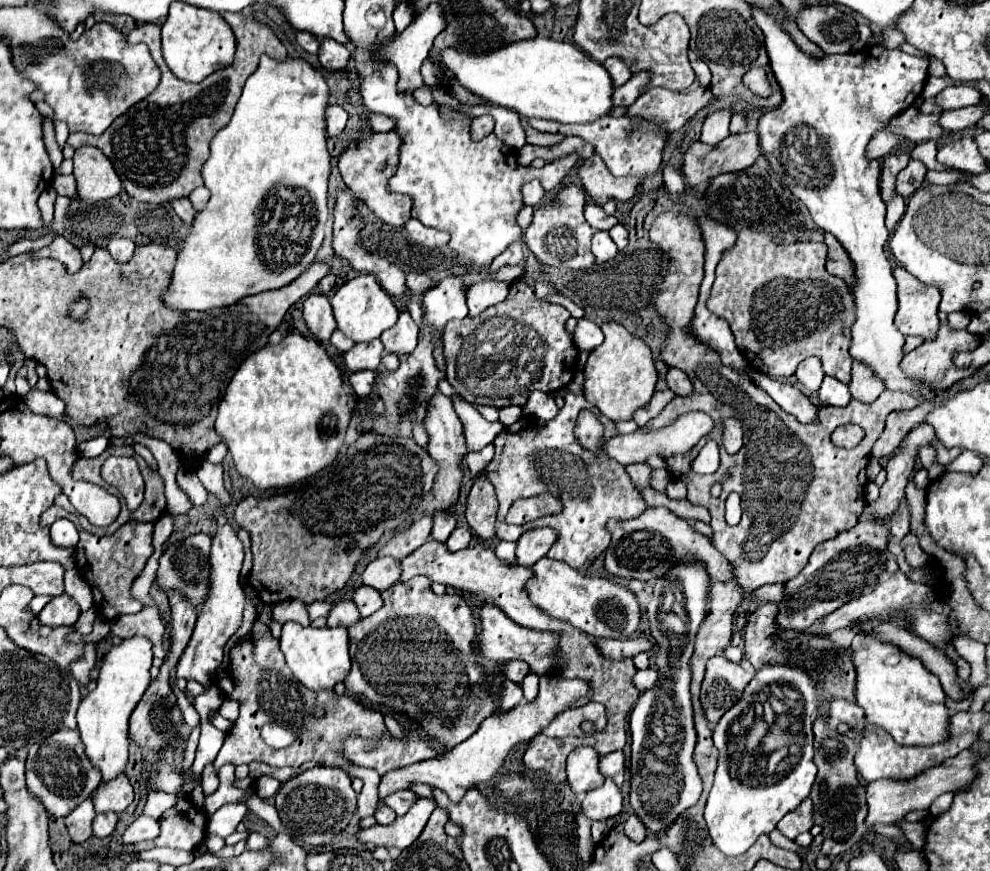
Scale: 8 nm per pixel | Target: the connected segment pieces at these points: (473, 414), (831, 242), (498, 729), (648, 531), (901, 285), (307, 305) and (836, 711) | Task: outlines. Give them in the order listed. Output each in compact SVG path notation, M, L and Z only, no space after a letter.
M452 398L452 402L454 402L454 410L456 410L458 418L466 426L464 436L466 436L468 452L482 450L486 444L490 444L502 432L502 428L504 428L502 422L488 422L488 420L484 420L482 414L472 404L468 404L466 400Z
M826 232L826 246L828 246L828 262L826 262L826 270L842 280L846 280L848 284L854 282L854 268L852 262L846 254L846 250L842 248L842 244L830 234Z
M550 674L542 676L540 678L540 692L538 692L536 702L530 702L526 706L516 706L510 712L500 712L500 714L488 716L480 724L476 734L472 734L466 742L458 744L450 752L440 754L438 758L432 758L428 762L418 762L418 764L388 772L382 778L380 786L378 786L380 800L384 796L392 794L392 792L406 790L410 784L430 784L430 786L436 786L442 792L446 792L452 798L452 802L458 802L466 794L470 784L480 784L482 780L490 780L500 770L500 766L504 764L508 752L514 746L518 746L520 742L526 742L526 740L534 738L536 734L540 734L552 722L552 718L558 712L568 710L572 702L576 702L578 698L588 696L588 694L590 694L590 684L588 682L564 680L564 678L556 678L556 676L550 676Z
M654 506L644 510L642 516L632 518L632 520L612 520L606 522L606 530L610 530L610 544L612 544L612 560L606 560L606 570L614 576L620 578L636 578L636 580L656 580L662 578L662 574L666 574L670 570L670 566L674 562L678 562L680 558L686 556L696 556L698 560L702 560L710 572L712 582L716 580L730 580L732 578L732 566L730 562L714 548L714 544L698 534L696 530L692 530L688 526L686 520L678 518L674 512L662 508L662 506Z
M898 266L894 270L894 278L898 282L898 302L900 308L896 312L896 328L904 336L922 336L934 338L938 332L938 304L940 294L938 288L922 284L914 278L906 268Z
M310 294L304 302L304 320L308 324L308 330L318 340L330 340L332 332L336 330L336 320L332 316L332 306L326 296L322 294Z
M862 632L854 636L854 642L848 650L852 654L856 670L856 702L846 702L842 698L830 700L830 718L848 722L852 726L856 742L860 742L860 726L864 724L864 714L866 722L878 724L888 730L898 744L926 746L948 738L950 710L944 704L946 694L940 686L940 680L932 672L928 672L918 658L908 656L894 644L878 642L876 638Z

